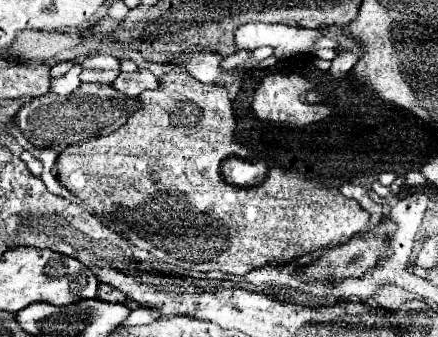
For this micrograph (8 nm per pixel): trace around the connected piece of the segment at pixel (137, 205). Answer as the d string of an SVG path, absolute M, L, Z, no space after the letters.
M194 51L190 57L186 59L176 59L178 65L184 65L188 73L184 71L168 71L162 75L160 79L160 87L154 89L154 91L142 91L138 97L136 97L136 103L140 105L126 121L126 125L122 125L118 131L106 135L106 137L96 137L96 139L90 139L86 143L78 143L78 145L68 145L56 159L56 169L58 169L58 181L70 191L74 193L76 197L80 197L88 207L94 209L94 213L98 217L104 217L106 221L114 223L114 227L130 239L130 243L134 243L138 249L144 249L148 251L154 259L158 261L166 261L166 263L172 263L172 265L178 265L178 267L184 267L184 269L192 269L192 271L220 271L220 273L232 273L232 275L246 275L254 269L260 269L264 265L278 265L278 263L292 263L292 261L298 261L302 257L314 257L316 253L320 253L322 249L326 247L332 247L332 245L340 245L342 241L354 237L356 233L362 233L368 229L368 219L370 215L358 205L358 201L354 199L346 199L338 193L338 189L332 189L332 187L326 187L322 183L316 183L316 181L310 181L306 179L302 173L298 171L286 171L282 167L270 167L268 171L268 177L262 185L258 187L236 187L236 185L230 185L222 179L222 173L220 173L220 163L222 159L226 157L232 157L232 155L240 155L240 157L250 157L252 151L248 147L248 143L240 143L236 139L236 119L234 119L234 113L232 113L232 103L228 99L228 89L224 85L236 81L240 77L240 73L236 75L224 75L224 71L220 69L220 63L222 63L222 57L214 51Z

